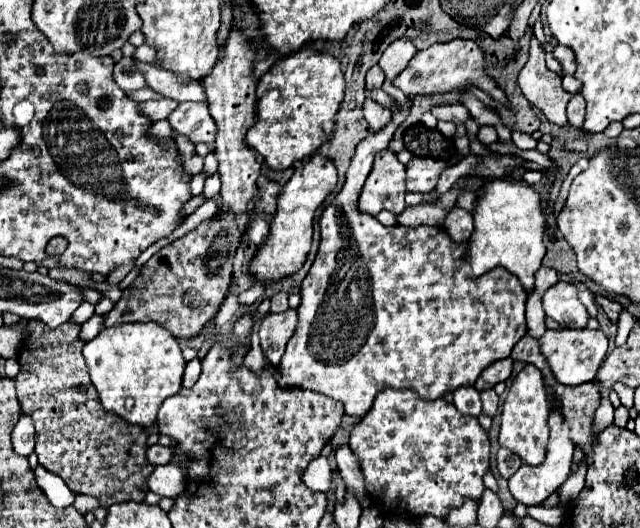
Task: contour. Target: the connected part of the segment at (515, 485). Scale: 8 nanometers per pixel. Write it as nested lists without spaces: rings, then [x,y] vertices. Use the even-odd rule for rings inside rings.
[[[545,382],[545,394],[547,394],[547,400],[551,404],[551,412],[549,412],[549,418],[547,418],[547,424],[549,424],[549,442],[547,442],[547,452],[545,452],[545,460],[539,464],[539,466],[529,466],[529,464],[521,464],[521,468],[509,478],[509,490],[511,494],[515,496],[517,502],[525,504],[525,506],[539,506],[549,494],[553,494],[571,474],[571,462],[573,462],[573,450],[575,450],[575,444],[569,436],[569,426],[563,424],[563,414],[561,414],[561,406],[559,402],[555,400],[555,394],[553,390],[549,388],[549,384]]]

